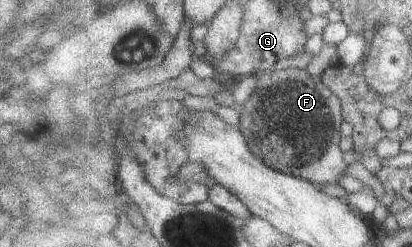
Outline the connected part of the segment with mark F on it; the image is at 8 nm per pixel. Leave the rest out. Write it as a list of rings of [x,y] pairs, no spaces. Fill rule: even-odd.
[[[274,69],[261,74],[258,79],[255,93],[244,104],[240,126],[254,154],[268,166],[314,184],[339,184],[350,168],[344,158],[345,152],[340,148],[344,124],[340,96],[307,69]]]

